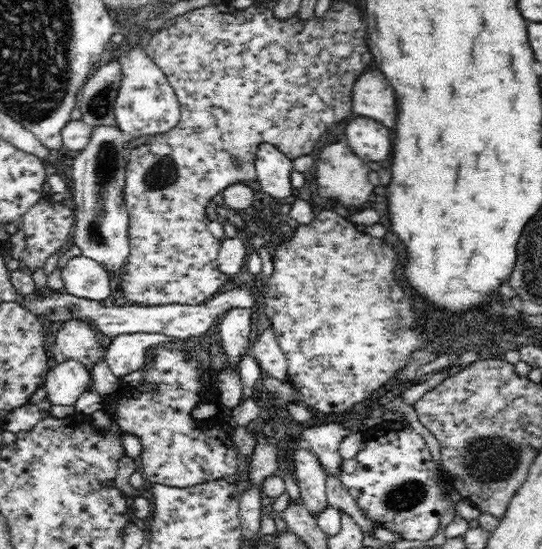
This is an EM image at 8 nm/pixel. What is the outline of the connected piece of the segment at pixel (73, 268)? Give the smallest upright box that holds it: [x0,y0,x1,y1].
[61,256,111,300]

